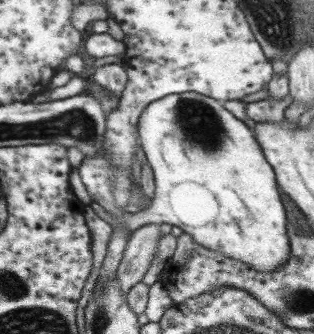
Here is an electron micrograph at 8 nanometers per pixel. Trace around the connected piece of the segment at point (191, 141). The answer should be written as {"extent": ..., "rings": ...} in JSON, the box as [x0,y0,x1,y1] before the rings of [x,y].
{"extent":[92,92,292,272],"rings":[[[196,92],[176,93],[150,103],[139,119],[139,136],[155,178],[156,191],[149,206],[120,219],[92,201],[96,215],[112,228],[136,230],[145,225],[170,224],[183,229],[196,244],[249,264],[256,272],[274,272],[292,256],[286,232],[286,210],[274,180],[272,166],[254,132],[212,97]]]}

